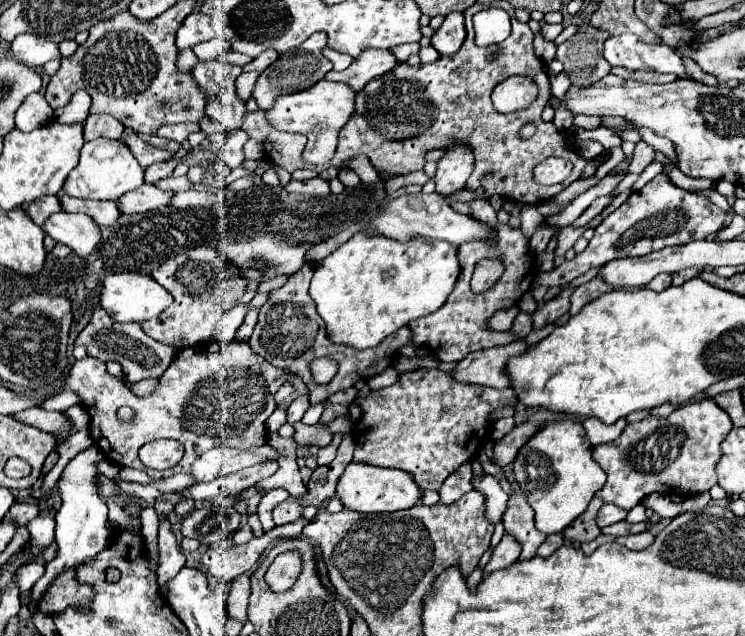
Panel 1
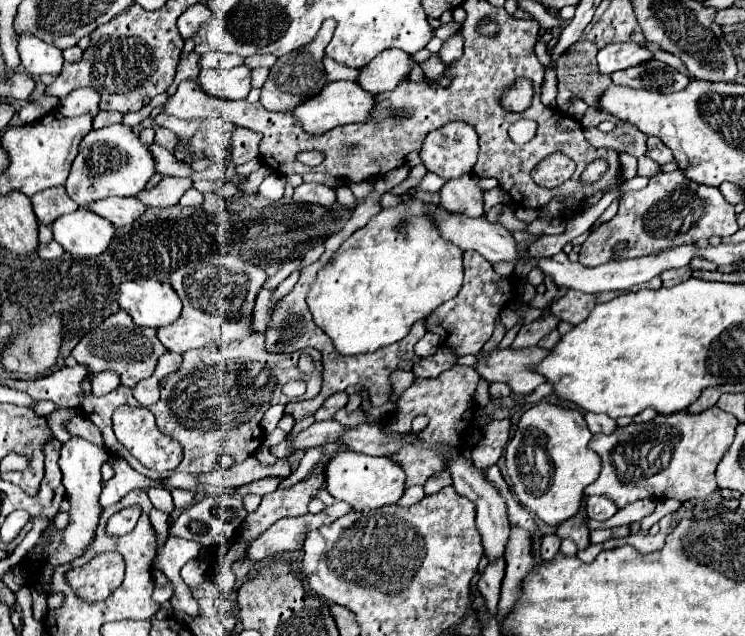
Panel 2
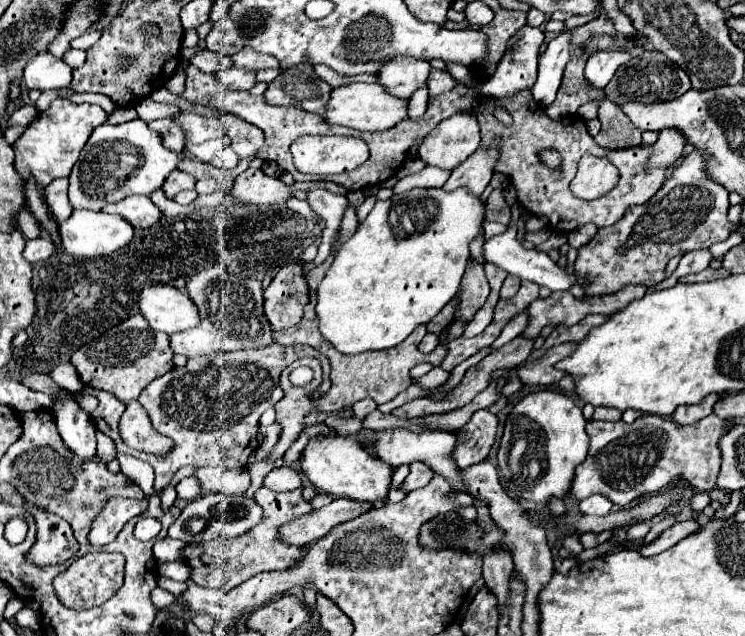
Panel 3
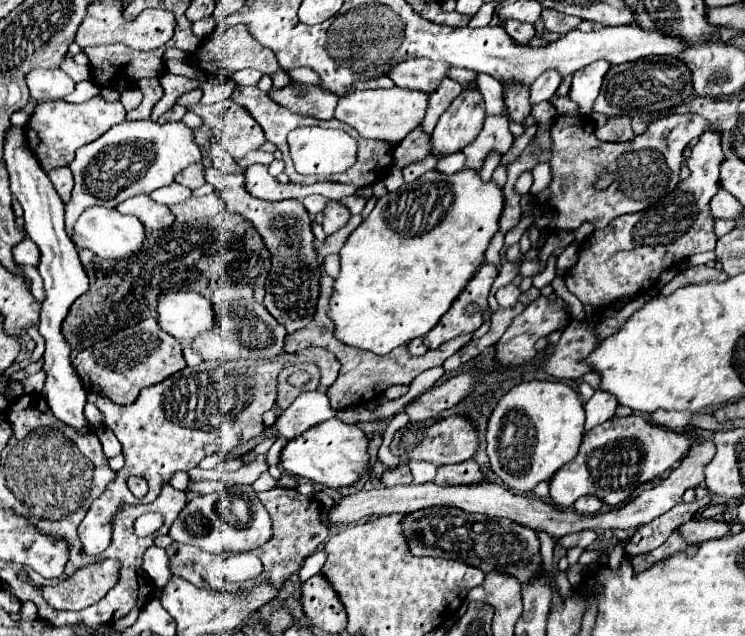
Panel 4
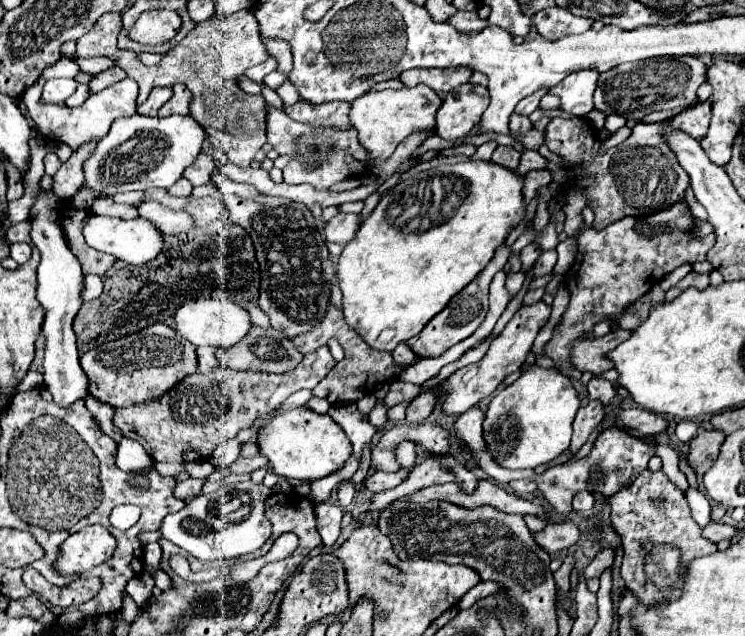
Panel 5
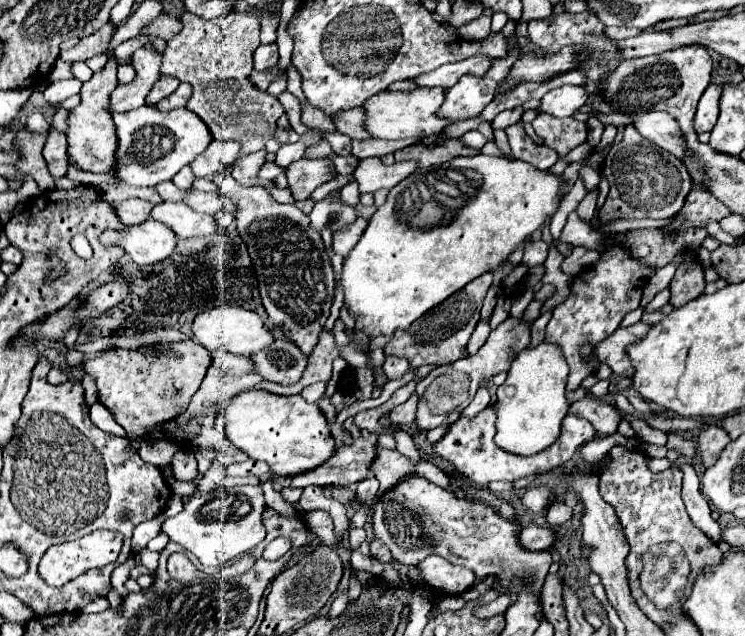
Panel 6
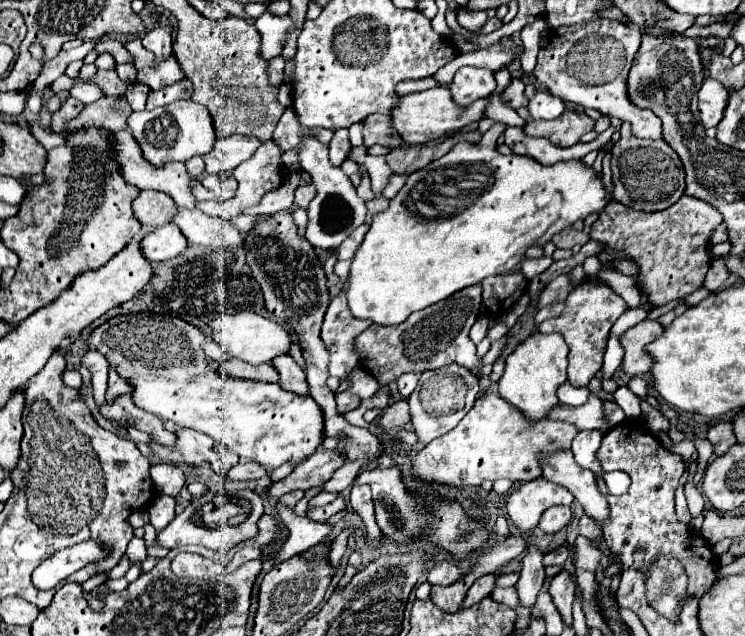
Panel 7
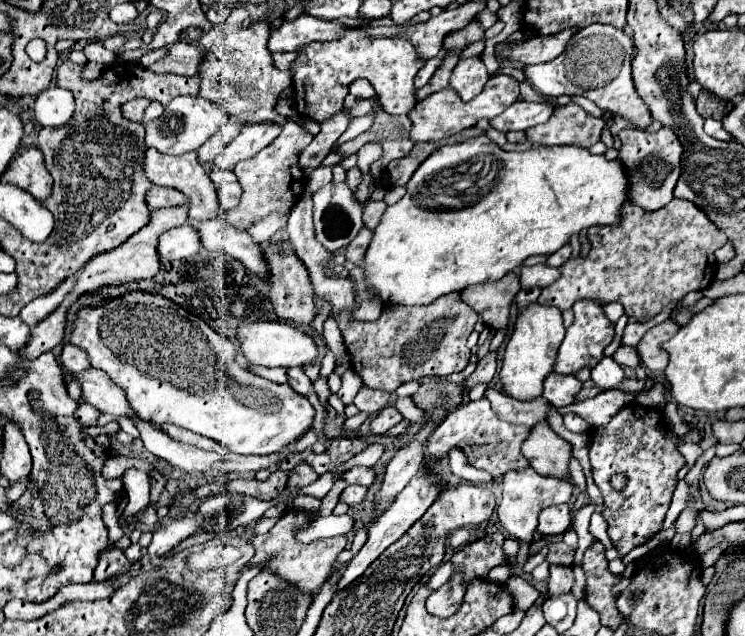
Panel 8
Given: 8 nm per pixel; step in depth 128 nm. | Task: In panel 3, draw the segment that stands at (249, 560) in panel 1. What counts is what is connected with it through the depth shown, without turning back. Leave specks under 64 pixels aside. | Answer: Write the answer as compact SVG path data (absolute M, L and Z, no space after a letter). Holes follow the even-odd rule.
M336 498L328 506L324 506L320 510L312 510L310 514L284 524L284 528L280 530L280 538L288 544L304 546L304 544L310 544L310 542L326 536L332 528L338 528L340 524L354 520L372 508L374 508L374 504L370 504L370 502Z

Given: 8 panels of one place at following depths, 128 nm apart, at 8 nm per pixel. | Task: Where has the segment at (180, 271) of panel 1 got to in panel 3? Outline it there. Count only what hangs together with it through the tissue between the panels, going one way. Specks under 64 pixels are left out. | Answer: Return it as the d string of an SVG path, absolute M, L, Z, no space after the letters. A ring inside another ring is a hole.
M216 264L204 272L198 272L194 280L188 280L186 292L200 308L202 322L198 324L198 328L170 336L170 344L176 354L184 354L192 358L192 356L206 356L214 352L264 348L274 344L272 326L264 316L262 286L258 280L252 280L252 278L242 280L242 278L230 276L222 264Z

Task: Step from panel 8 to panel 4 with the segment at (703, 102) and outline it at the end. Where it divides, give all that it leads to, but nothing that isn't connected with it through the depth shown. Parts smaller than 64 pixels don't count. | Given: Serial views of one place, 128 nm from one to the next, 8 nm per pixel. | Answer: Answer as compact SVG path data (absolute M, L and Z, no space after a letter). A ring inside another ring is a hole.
M672 114L652 122L644 134L634 136L628 142L608 144L596 138L594 122L588 116L556 118L550 128L552 140L552 184L536 196L544 206L556 210L556 218L550 230L576 230L584 220L596 228L606 228L610 220L622 214L642 212L650 204L662 200L680 182L682 150L694 136L702 136L708 128L708 120L698 114ZM602 174L612 174L614 182L600 190L594 184Z

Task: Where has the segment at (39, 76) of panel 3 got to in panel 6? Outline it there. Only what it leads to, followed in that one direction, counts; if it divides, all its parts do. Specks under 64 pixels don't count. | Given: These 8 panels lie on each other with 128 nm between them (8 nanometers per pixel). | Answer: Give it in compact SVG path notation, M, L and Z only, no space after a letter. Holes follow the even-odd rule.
M72 78L72 80L56 80L56 82L52 82L52 84L44 90L44 98L46 98L48 104L56 106L56 104L60 104L62 100L66 100L68 96L78 94L78 92L80 92L80 86L82 86L82 82L76 80L76 78Z

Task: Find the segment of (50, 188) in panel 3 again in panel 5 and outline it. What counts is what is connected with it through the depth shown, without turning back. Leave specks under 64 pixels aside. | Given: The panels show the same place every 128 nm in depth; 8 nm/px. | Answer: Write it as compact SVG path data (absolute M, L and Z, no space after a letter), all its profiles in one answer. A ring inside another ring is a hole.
M90 140L90 142L80 144L72 152L70 160L64 162L62 168L54 174L54 194L58 198L68 200L78 192L78 188L84 182L84 162L92 156L92 152L96 150L96 144L98 144L98 140Z

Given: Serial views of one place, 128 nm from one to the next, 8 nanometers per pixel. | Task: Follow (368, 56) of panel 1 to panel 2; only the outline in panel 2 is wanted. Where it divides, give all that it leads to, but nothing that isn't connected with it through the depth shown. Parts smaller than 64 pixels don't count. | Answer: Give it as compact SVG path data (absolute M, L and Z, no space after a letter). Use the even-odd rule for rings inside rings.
M390 48L390 50L384 50L380 56L376 56L376 60L372 60L372 64L368 64L368 68L360 72L358 82L364 90L374 94L390 92L402 80L408 78L412 66L416 64L418 62L410 54Z

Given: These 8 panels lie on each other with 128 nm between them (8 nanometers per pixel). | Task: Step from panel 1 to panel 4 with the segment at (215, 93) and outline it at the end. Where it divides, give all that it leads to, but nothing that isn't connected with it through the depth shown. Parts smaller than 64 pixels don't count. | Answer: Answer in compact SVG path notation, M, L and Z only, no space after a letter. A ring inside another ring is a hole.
M240 70L240 72L234 72L232 76L230 76L236 84L240 84L240 86L256 86L258 84L258 80L262 78L262 72L256 72L256 70Z

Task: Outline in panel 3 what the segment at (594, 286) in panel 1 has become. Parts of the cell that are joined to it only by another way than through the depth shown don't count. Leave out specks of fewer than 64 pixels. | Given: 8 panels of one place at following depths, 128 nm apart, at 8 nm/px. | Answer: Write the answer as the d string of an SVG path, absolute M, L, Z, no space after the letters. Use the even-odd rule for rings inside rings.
M626 286L614 294L608 294L608 296L594 296L594 298L582 298L582 300L576 300L570 292L552 292L548 298L538 298L534 300L530 306L528 306L528 326L526 330L520 334L522 338L538 338L540 332L546 328L546 326L572 326L576 322L580 322L584 316L588 314L604 314L604 316L610 316L614 312L620 312L624 310L630 302L642 298L646 294L646 286Z

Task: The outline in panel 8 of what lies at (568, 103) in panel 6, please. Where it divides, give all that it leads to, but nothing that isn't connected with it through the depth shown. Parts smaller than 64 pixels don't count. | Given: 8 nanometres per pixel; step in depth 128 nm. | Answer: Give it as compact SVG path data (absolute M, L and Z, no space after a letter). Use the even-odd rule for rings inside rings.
M522 100L522 102L514 102L506 112L492 118L490 124L504 134L508 130L526 130L530 126L544 124L550 118L552 110L554 110L554 106Z

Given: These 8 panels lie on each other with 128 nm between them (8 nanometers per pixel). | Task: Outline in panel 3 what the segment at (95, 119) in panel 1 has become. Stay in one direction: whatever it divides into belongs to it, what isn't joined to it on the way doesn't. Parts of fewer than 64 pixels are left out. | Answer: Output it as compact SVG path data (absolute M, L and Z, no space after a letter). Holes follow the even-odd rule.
M124 106L124 108L116 108L116 110L110 114L110 118L108 118L108 124L130 122L130 120L134 120L134 118L138 118L138 114L136 114L134 106Z

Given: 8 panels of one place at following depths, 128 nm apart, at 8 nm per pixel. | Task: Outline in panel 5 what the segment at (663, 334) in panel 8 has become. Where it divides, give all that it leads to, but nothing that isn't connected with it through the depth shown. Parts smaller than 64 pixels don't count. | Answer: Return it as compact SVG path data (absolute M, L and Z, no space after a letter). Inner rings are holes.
M614 330L608 332L606 336L600 338L592 338L592 334L582 336L574 348L572 348L572 364L580 370L580 372L592 372L592 374L604 374L608 370L614 368L614 362L608 358L608 354L612 352L612 348L616 348L620 342L630 338L630 330Z

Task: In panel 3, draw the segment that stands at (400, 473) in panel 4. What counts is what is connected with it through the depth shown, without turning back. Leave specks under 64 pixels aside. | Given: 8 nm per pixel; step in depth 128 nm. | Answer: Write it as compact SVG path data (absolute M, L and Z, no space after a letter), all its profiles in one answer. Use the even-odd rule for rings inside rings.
M412 462L410 464L410 474L406 476L406 480L402 482L400 490L408 492L408 490L416 490L416 488L422 488L428 484L428 480L432 478L432 470L422 464L422 462Z

